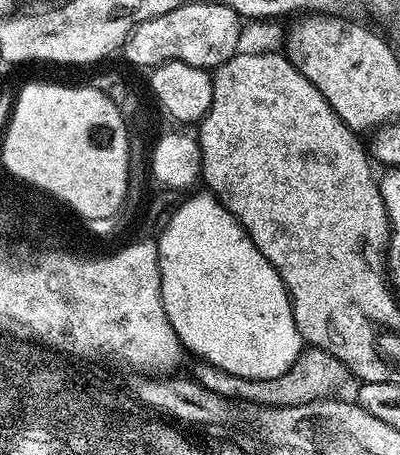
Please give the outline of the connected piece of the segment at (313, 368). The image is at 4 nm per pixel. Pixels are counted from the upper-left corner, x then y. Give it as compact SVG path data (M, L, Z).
M310 347L304 349L292 361L292 365L280 377L268 377L267 379L245 379L236 377L224 369L214 367L211 363L202 361L197 364L199 367L192 372L193 378L205 389L210 389L212 393L219 394L229 401L240 403L256 403L266 407L284 407L295 409L294 407L306 407L309 403L321 404L331 397L337 396L338 390L345 385L348 380L346 366L340 361L336 361L330 353L324 353Z

